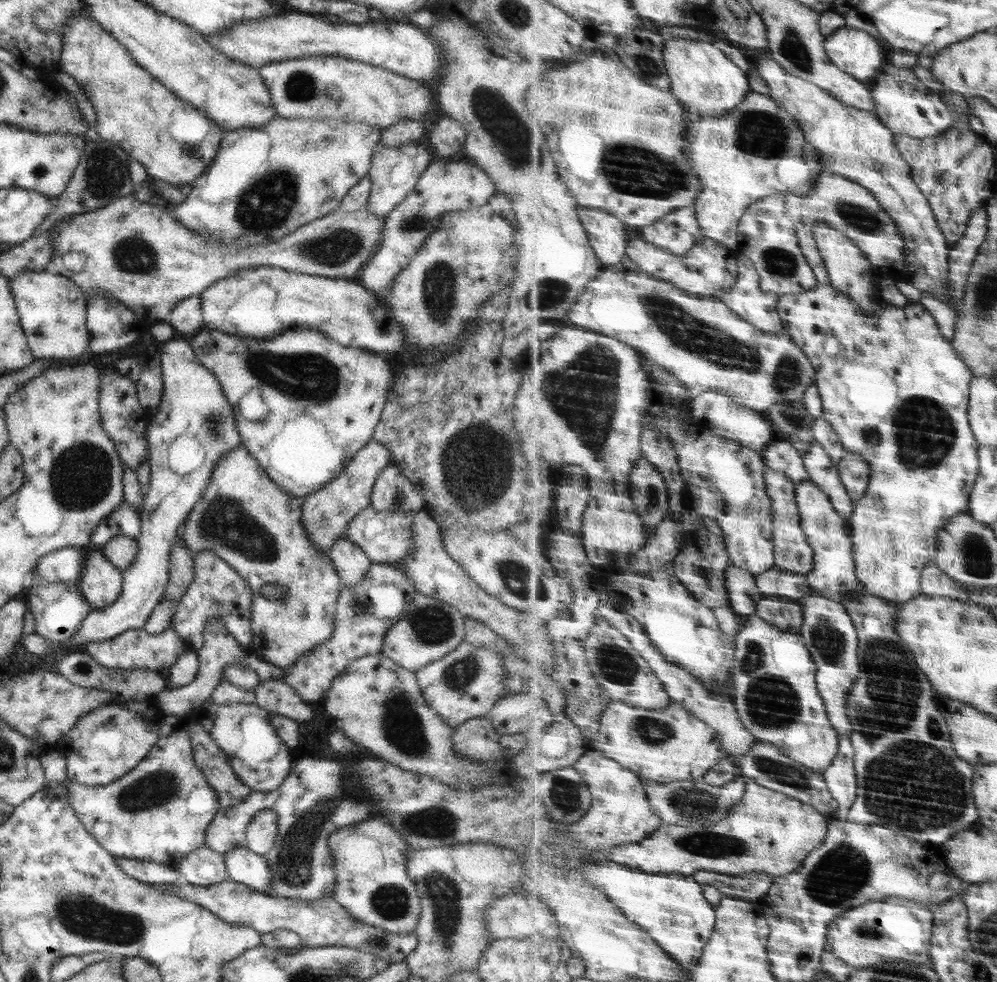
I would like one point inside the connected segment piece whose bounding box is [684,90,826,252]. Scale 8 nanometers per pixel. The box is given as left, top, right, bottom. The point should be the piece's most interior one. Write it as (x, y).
(759, 149)

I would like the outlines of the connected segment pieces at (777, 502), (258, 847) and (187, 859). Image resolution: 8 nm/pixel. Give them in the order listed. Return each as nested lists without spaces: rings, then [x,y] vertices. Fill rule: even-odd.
[[[767,469],[767,492],[774,508],[774,548],[776,548],[776,566],[791,572],[812,573],[815,570],[816,552],[803,527],[802,513],[799,509],[798,486],[785,472]]]
[[[264,809],[251,818],[245,832],[244,846],[254,853],[265,856],[272,849],[278,832],[278,815]]]
[[[206,844],[186,854],[176,868],[183,882],[196,886],[215,885],[228,880],[223,853],[212,850]]]

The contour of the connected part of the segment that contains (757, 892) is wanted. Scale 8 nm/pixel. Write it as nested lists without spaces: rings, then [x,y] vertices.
[[[700,870],[693,876],[704,885],[714,885],[716,888],[720,888],[727,897],[756,902],[772,890],[776,880],[774,876],[770,876],[766,872],[733,874],[715,870]]]

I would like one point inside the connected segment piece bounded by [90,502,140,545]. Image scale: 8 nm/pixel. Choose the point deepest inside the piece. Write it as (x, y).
(125, 520)

